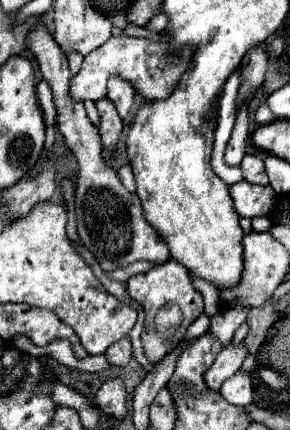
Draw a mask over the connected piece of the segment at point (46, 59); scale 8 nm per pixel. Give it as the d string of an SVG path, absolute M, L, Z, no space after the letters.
M38 24L28 36L28 48L36 56L44 80L50 84L52 98L58 110L58 130L62 132L66 144L74 152L80 162L78 190L76 190L76 218L78 218L78 234L86 248L94 254L102 270L116 270L128 266L136 260L152 260L164 264L170 256L168 246L162 236L148 224L142 214L142 204L136 194L128 192L118 174L106 166L102 158L102 144L98 128L86 116L84 104L70 96L70 70L68 60L60 52L60 46L52 40L50 32L44 24Z

